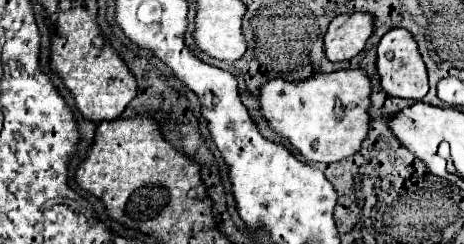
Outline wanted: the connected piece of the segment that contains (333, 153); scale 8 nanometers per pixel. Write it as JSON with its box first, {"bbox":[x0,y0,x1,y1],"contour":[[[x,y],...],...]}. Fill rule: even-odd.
{"bbox":[258,69,370,163],"contour":[[[348,69],[348,71],[334,71],[334,73],[312,73],[308,79],[302,81],[286,81],[282,77],[266,79],[260,85],[258,91],[260,101],[260,113],[268,121],[268,127],[276,131],[280,137],[284,137],[306,161],[322,161],[322,163],[334,163],[340,159],[346,159],[354,155],[360,149],[362,139],[368,131],[368,105],[370,105],[370,79],[362,69]],[[336,97],[342,101],[342,105],[350,105],[350,117],[336,123],[334,107]]]}

